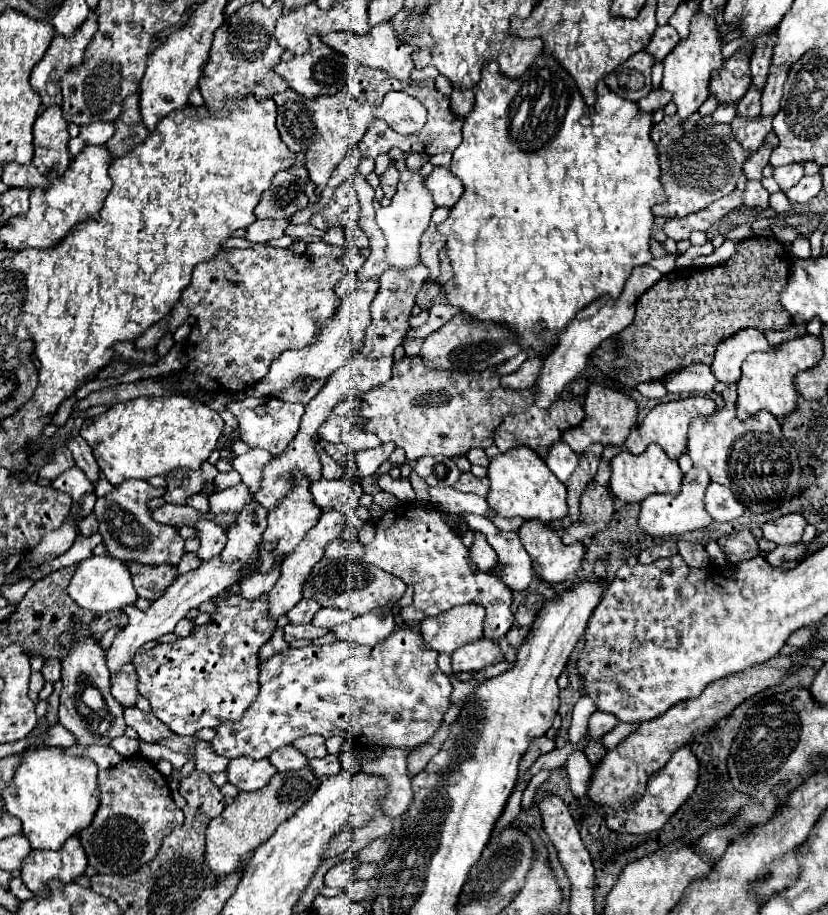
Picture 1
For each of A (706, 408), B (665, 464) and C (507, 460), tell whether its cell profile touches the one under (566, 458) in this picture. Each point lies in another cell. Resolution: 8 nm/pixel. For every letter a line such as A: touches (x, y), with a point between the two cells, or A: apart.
A: apart
B: apart
C: touches (551, 472)

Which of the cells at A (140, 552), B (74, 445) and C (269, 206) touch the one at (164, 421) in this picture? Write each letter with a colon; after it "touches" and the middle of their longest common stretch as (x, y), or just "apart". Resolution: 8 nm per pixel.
A: touches (130, 478)
B: touches (92, 451)
C: apart

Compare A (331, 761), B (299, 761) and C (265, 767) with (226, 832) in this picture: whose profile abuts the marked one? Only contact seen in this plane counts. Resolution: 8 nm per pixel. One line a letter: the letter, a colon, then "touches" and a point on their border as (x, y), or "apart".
A: touches (312, 771)
B: touches (292, 770)
C: touches (262, 787)

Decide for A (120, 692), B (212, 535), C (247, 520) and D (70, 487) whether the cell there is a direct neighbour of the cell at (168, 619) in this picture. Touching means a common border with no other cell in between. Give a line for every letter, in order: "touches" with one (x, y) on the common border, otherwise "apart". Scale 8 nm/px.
A: touches (122, 667)
B: touches (210, 557)
C: touches (229, 561)
D: apart

